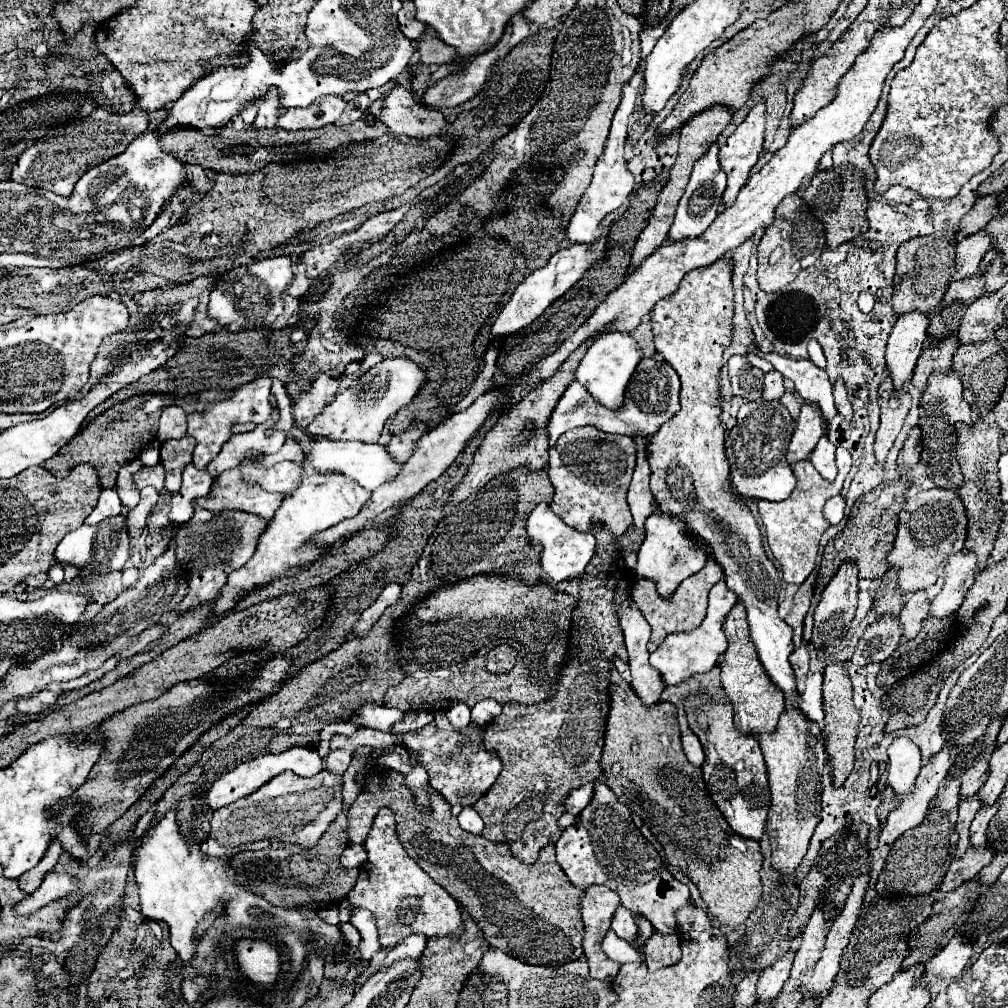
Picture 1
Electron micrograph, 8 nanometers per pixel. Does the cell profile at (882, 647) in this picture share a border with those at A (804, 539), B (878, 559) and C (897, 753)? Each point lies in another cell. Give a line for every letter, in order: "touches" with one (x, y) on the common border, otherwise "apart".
A: apart
B: apart
C: apart

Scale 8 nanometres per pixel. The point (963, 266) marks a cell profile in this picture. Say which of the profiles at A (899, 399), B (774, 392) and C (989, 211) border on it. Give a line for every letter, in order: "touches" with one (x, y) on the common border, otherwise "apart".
A: apart
B: apart
C: touches (972, 233)

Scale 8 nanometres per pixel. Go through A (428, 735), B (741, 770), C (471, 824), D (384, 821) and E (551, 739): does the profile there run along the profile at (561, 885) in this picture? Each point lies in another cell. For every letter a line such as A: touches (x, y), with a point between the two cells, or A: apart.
A: touches (441, 794)
B: apart
C: touches (466, 829)
D: touches (408, 853)
E: touches (514, 853)

